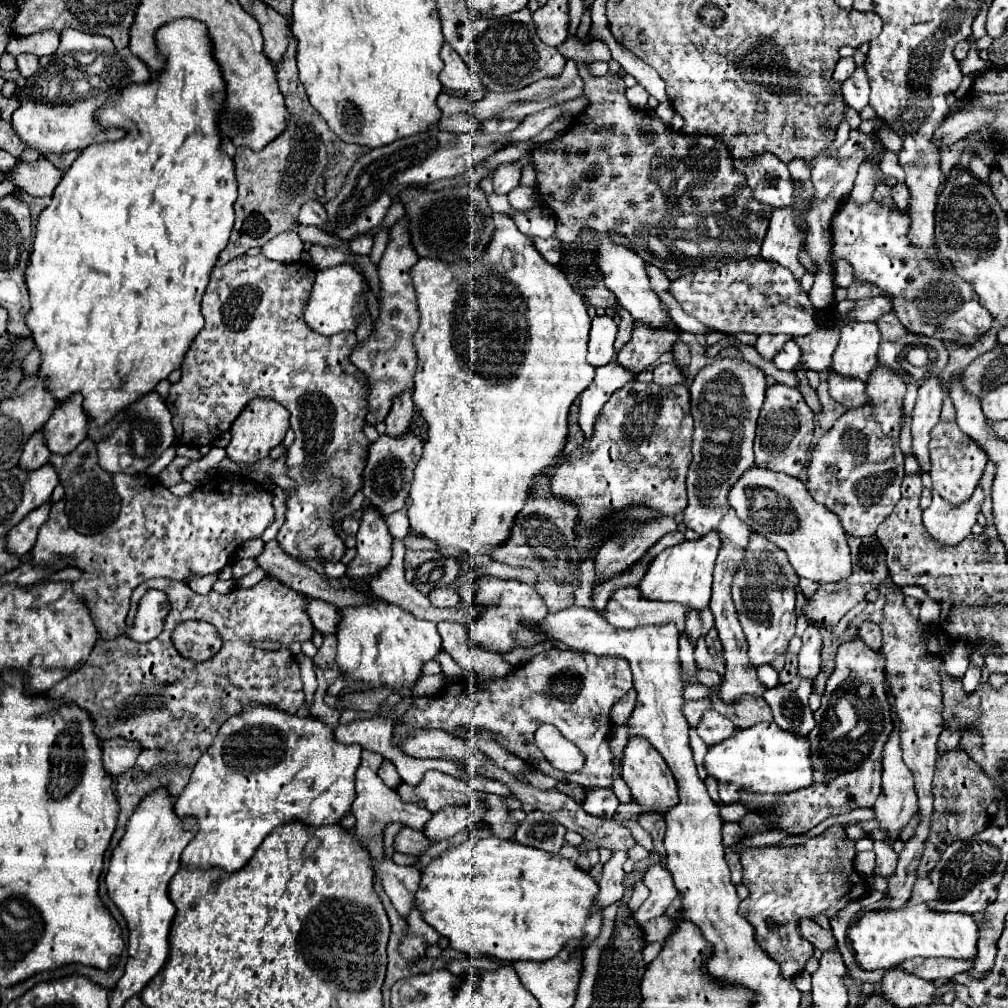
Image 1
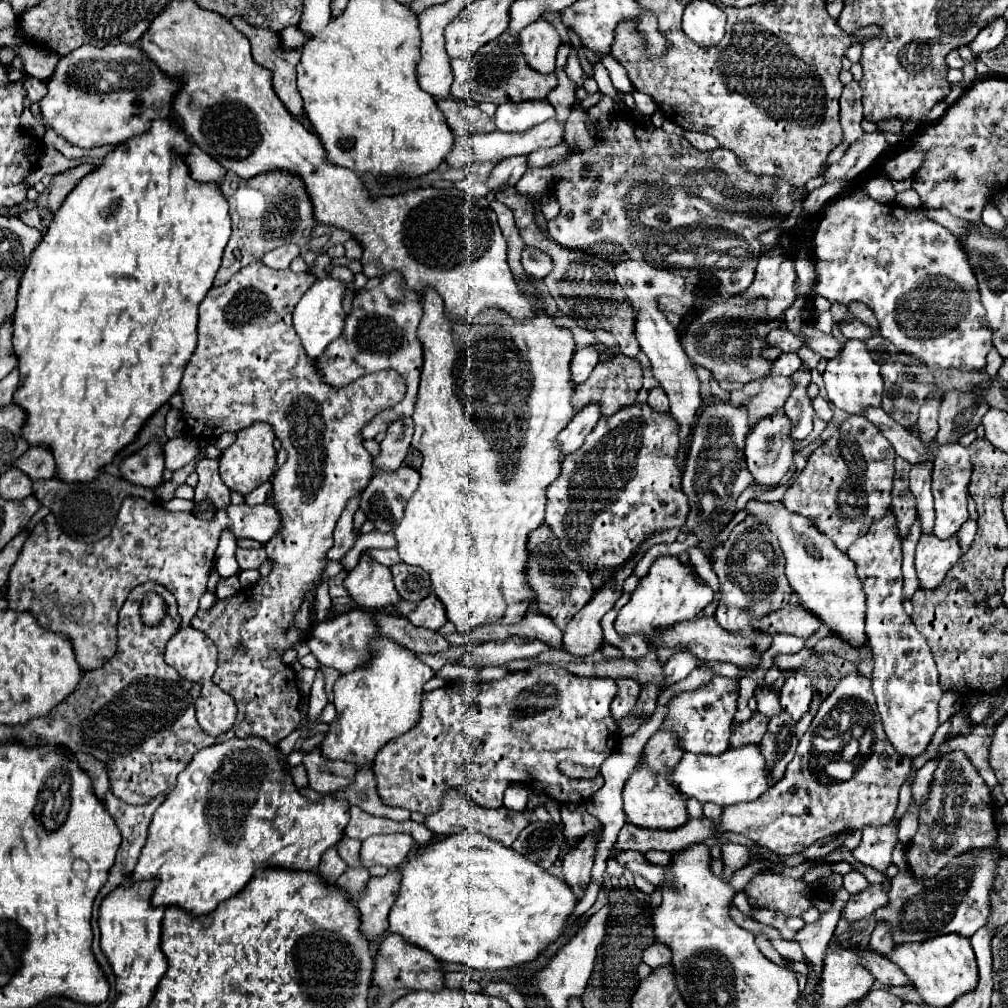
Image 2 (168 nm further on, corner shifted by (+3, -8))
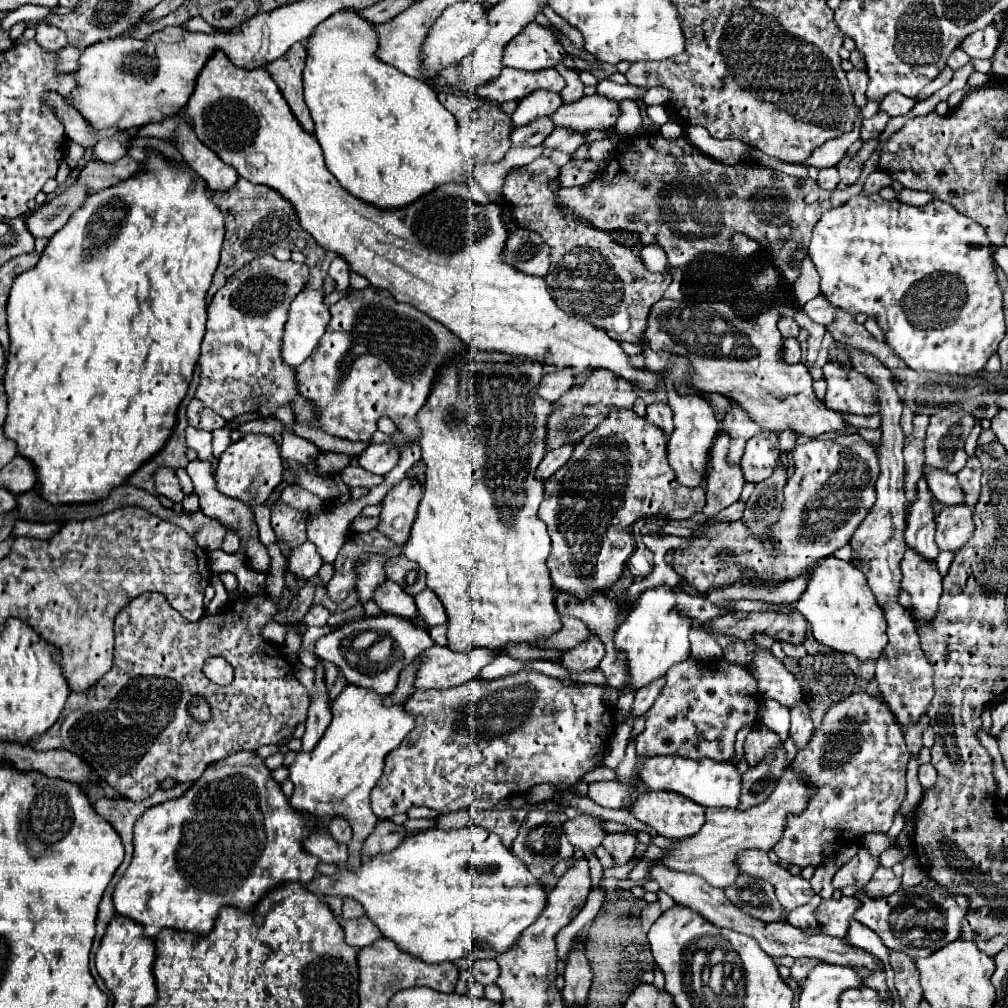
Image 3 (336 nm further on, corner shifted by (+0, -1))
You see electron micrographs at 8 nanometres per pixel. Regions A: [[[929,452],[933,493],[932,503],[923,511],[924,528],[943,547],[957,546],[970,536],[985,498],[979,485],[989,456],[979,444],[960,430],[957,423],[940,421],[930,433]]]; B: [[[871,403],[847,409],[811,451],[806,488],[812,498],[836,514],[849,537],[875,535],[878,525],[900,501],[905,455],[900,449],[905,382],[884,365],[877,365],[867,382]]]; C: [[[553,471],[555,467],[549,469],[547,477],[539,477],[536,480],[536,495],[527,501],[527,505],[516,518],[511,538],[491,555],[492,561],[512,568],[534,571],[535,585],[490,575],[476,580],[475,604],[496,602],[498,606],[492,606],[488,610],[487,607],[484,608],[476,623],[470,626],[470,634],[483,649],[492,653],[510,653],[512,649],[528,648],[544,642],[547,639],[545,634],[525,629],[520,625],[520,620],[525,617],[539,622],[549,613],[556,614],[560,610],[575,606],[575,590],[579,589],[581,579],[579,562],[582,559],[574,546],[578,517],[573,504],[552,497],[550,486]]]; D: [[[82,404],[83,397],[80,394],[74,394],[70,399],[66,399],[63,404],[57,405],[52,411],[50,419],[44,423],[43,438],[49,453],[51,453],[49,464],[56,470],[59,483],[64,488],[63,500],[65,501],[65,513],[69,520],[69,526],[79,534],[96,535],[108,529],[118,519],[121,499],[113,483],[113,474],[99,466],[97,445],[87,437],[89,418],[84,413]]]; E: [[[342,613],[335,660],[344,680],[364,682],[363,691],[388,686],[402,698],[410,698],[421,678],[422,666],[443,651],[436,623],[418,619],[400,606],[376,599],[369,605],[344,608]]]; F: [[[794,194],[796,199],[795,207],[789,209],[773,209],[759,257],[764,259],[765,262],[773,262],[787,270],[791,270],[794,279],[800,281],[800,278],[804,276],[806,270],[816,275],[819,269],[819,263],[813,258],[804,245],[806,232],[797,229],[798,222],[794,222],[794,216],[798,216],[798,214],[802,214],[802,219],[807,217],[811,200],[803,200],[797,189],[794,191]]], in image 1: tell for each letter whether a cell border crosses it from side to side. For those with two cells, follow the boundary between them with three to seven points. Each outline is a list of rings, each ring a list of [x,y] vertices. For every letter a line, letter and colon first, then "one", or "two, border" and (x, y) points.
A: two, border (978, 484), (971, 495), (962, 504), (957, 506), (949, 505), (936, 492), (933, 492)
B: one
C: two, border (535, 585), (543, 599), (548, 613)
D: two, border (87, 437), (66, 455), (51, 454)
E: one
F: two, border (803, 243), (796, 257), (806, 269)

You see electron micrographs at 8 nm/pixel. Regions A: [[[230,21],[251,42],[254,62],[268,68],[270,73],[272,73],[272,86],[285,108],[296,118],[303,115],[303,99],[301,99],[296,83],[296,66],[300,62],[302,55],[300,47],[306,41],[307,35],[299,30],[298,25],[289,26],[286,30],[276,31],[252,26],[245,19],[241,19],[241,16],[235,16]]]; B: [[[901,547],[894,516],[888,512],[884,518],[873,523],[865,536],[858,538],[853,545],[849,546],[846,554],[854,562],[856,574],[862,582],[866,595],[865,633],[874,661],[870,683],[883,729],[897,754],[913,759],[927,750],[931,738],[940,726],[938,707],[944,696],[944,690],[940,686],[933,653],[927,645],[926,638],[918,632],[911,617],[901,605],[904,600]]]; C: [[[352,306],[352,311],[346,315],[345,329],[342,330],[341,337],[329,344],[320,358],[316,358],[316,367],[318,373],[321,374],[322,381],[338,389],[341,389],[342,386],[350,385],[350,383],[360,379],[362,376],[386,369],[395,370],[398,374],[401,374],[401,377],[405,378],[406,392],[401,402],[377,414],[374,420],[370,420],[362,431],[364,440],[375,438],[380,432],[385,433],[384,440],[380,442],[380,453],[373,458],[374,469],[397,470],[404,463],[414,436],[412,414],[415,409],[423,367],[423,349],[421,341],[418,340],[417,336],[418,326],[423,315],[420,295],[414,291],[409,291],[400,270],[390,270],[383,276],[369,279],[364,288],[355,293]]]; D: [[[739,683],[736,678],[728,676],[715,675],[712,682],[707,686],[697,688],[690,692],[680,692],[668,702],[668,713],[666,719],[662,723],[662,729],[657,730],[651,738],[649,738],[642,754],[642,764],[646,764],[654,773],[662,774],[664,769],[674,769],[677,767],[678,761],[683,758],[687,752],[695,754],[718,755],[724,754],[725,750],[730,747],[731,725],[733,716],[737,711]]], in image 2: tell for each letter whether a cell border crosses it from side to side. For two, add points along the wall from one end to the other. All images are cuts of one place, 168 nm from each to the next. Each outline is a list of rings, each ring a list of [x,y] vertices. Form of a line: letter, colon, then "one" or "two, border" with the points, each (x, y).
A: two, border (280, 31), (280, 43), (283, 46), (288, 49), (299, 48)
B: one
C: two, border (411, 417), (406, 416), (393, 421), (386, 428), (385, 433)
D: two, border (662, 729), (668, 729), (677, 735), (678, 743), (685, 753)

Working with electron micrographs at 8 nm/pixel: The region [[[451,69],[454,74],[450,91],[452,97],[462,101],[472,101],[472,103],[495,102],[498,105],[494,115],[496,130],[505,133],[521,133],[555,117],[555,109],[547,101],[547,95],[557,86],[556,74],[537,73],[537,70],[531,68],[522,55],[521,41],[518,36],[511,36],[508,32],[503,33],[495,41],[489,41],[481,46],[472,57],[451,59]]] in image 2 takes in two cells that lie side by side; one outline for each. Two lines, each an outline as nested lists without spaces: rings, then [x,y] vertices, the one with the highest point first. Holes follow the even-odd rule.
[[[508,32],[481,46],[470,58],[451,59],[451,69],[454,74],[450,91],[452,97],[472,103],[495,102],[501,105],[507,102],[547,99],[558,82],[555,73],[537,73],[537,70],[531,68],[522,55],[519,37],[511,36]]]
[[[547,99],[507,102],[498,105],[496,111],[496,130],[505,133],[521,133],[555,117],[555,109]]]

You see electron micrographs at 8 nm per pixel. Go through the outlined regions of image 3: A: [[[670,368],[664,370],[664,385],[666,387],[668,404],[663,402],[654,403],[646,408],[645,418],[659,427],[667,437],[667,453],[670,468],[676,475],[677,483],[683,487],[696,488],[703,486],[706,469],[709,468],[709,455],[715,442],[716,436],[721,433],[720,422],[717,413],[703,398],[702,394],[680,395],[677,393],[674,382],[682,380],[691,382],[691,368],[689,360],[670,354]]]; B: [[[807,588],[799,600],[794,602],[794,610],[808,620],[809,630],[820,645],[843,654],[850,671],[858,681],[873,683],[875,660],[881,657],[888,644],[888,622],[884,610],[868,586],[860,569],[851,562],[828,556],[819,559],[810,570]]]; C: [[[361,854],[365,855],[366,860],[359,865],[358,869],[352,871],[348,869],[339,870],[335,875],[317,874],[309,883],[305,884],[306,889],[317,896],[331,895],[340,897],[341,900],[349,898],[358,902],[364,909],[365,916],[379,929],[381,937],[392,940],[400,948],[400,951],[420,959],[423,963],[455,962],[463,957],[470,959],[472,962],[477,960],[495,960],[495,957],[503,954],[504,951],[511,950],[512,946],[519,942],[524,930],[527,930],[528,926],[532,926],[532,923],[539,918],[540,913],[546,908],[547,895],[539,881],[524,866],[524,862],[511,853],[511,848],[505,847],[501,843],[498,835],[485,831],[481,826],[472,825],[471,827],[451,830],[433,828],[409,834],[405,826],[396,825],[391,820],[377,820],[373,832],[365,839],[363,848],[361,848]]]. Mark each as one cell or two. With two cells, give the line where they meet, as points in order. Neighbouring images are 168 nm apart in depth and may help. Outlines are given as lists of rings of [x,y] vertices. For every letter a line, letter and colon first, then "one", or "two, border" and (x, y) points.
A: two, border (666, 404), (669, 406), (672, 414), (672, 431), (668, 438)
B: two, border (843, 654), (851, 653), (861, 660), (874, 660)
C: two, border (408, 833), (392, 850), (377, 853), (366, 858)

